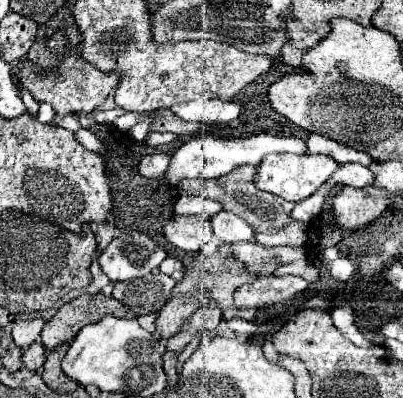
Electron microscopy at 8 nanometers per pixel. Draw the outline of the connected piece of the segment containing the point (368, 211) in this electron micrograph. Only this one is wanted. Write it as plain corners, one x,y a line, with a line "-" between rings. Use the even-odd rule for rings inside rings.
344,186
332,202
336,224
344,230
358,230
374,222
382,216
384,202
376,202
368,198
366,190
356,190
352,186

